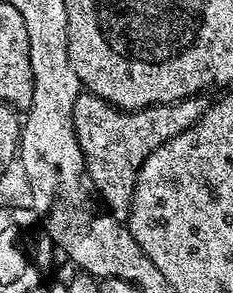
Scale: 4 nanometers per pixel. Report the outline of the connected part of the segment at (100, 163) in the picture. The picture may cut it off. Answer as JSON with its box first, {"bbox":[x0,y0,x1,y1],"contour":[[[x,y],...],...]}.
{"bbox":[72,92,208,220],"contour":[[[89,92],[78,95],[72,108],[72,120],[80,152],[86,161],[86,171],[94,182],[95,191],[100,195],[105,209],[114,218],[123,220],[130,217],[130,205],[136,188],[136,180],[144,160],[160,144],[180,136],[200,116],[204,116],[208,105],[202,96],[185,98],[179,102],[168,102],[159,106],[148,106],[143,110],[121,110],[119,106],[104,101],[100,96]]]}

